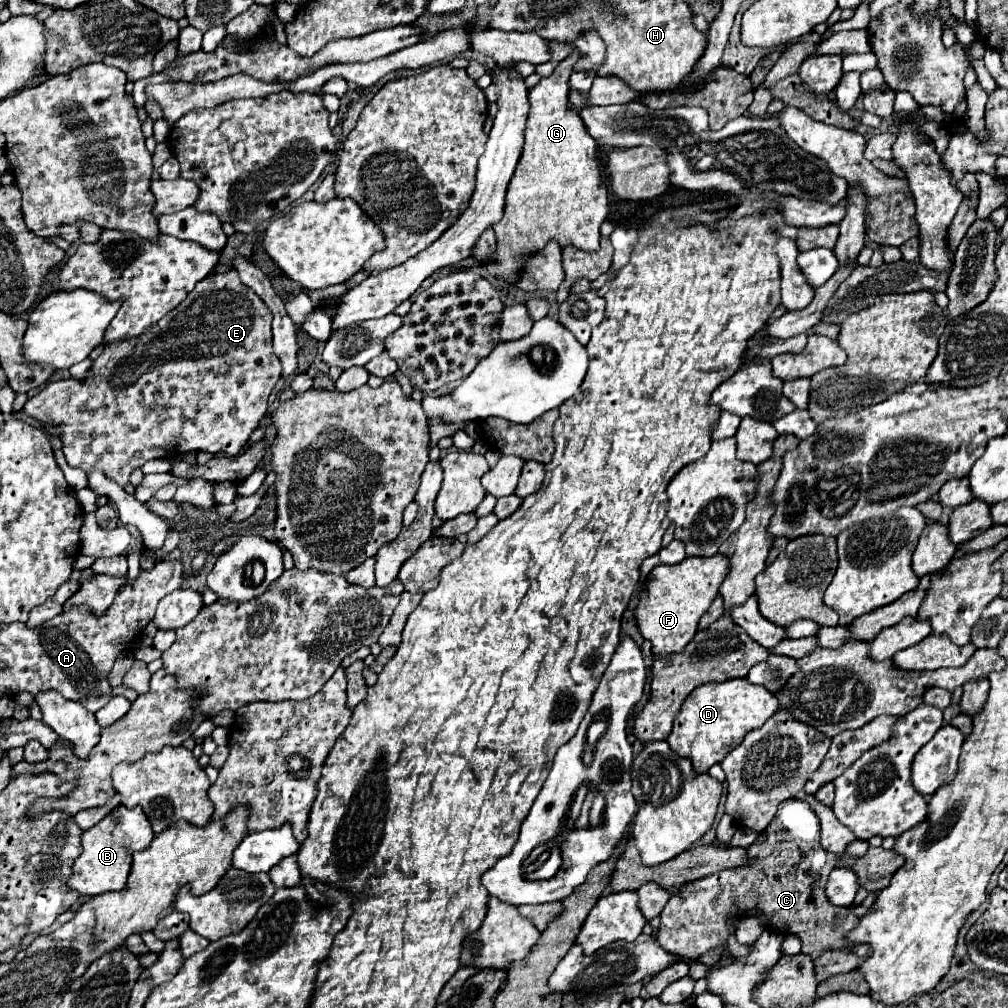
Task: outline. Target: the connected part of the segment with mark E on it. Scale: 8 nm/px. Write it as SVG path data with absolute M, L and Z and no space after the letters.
M228 270L228 272L222 272L222 274L210 274L196 284L196 288L186 296L186 300L182 300L182 304L178 304L178 308L174 308L174 312L168 312L158 324L154 324L154 328L148 328L146 332L142 332L142 336L132 336L128 340L116 340L114 344L106 344L104 352L92 362L84 380L68 378L68 380L58 380L58 382L46 384L34 398L30 398L26 402L22 412L40 420L40 422L56 424L64 430L64 434L62 434L64 448L62 450L64 450L66 462L70 466L82 468L84 472L98 466L106 472L106 476L110 480L118 482L120 486L126 486L128 476L132 474L132 470L142 468L142 464L152 460L152 458L166 458L166 460L168 458L178 458L180 456L180 446L182 446L182 454L194 452L194 450L196 452L206 450L206 452L212 452L212 454L222 452L222 454L236 456L236 454L242 452L242 446L248 442L250 434L258 428L260 420L264 418L266 408L268 408L268 396L270 396L272 388L276 386L281 377L281 362L273 350L272 320L273 314L270 308L266 308L266 304L262 304L258 294L254 294L250 288L246 288L240 282L240 276L238 276L236 270Z

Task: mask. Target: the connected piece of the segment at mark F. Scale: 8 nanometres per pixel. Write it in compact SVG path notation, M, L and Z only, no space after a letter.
M714 554L708 558L686 556L676 566L656 566L648 574L634 616L640 634L652 642L652 652L656 658L682 652L690 638L694 638L698 630L698 620L710 608L722 580L726 578L728 568L730 562L722 554Z

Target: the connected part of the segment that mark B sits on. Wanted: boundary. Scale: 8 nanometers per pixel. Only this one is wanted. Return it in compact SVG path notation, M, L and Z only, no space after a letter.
M114 808L110 816L100 820L96 826L86 830L82 834L82 854L76 858L72 866L72 876L68 880L70 888L78 890L86 896L98 896L110 890L122 890L126 888L126 880L130 874L132 854L136 850L146 850L154 838L154 830L150 828L150 822L142 808Z

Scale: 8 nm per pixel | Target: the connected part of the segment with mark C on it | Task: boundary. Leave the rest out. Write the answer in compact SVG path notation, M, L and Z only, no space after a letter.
M786 800L778 806L776 818L770 822L770 826L764 830L764 838L760 842L754 842L750 848L750 866L734 868L734 870L722 870L712 876L706 876L676 892L670 902L666 904L660 920L660 932L658 932L658 944L668 950L670 954L676 954L680 958L692 958L714 950L716 946L722 946L726 950L728 936L732 934L728 924L738 922L744 916L756 916L766 928L780 930L782 934L794 934L802 942L802 952L812 956L816 966L816 978L818 982L826 980L828 976L842 974L856 970L862 960L870 956L870 946L866 944L846 944L846 936L850 930L858 926L858 916L850 908L838 908L832 906L824 894L828 874L836 868L836 856L826 852L820 846L820 820L816 812L812 812L812 806L802 800Z

